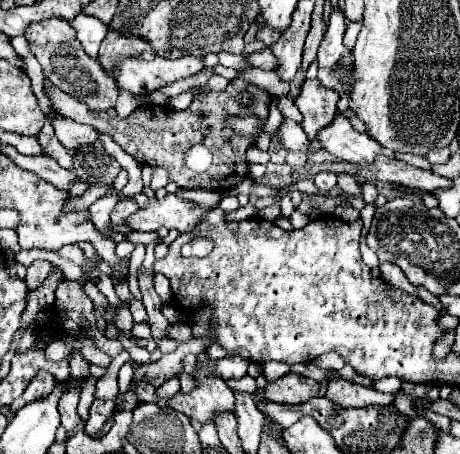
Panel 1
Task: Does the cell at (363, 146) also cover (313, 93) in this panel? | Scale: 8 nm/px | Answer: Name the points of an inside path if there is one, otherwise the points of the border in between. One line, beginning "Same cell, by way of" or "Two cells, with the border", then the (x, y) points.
Two cells, with the border (316, 140), (318, 133), (321, 133), (322, 129), (331, 125), (339, 112)

